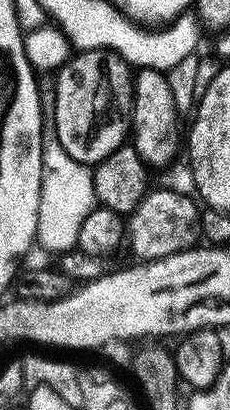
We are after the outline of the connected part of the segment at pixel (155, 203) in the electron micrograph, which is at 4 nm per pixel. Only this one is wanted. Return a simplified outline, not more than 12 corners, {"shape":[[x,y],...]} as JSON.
{"shape":[[173,189],[145,194],[127,221],[138,262],[198,244],[198,202]]}

